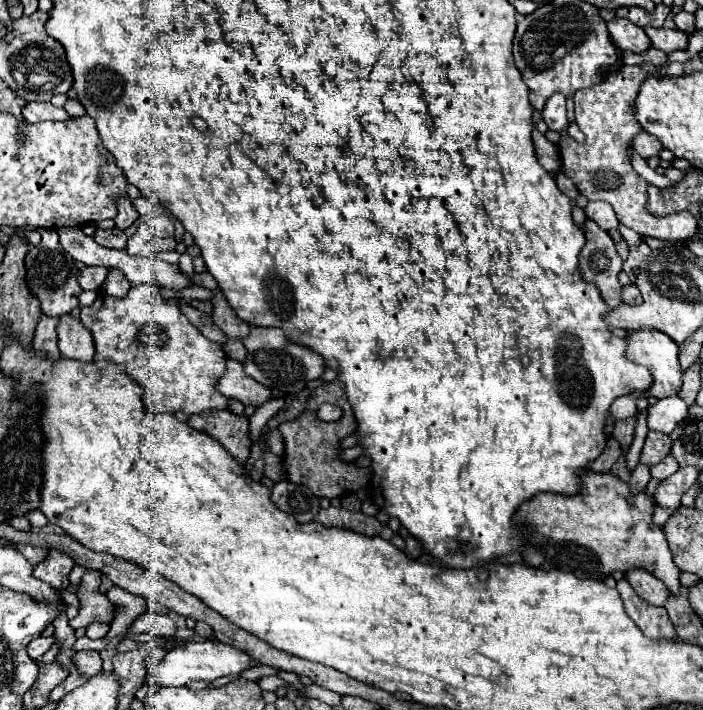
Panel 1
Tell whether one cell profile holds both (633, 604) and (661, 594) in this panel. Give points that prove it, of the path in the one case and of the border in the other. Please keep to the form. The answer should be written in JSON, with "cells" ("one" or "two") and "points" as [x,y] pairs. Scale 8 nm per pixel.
{"cells":"two","points":[[624,579],[630,583],[634,592],[639,594],[646,602],[654,606],[664,607]]}

